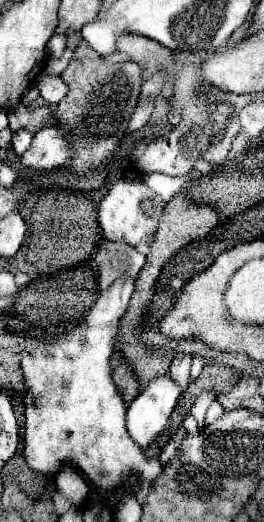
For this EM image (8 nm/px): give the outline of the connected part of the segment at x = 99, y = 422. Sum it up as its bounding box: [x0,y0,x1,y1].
[22,277,162,489]

